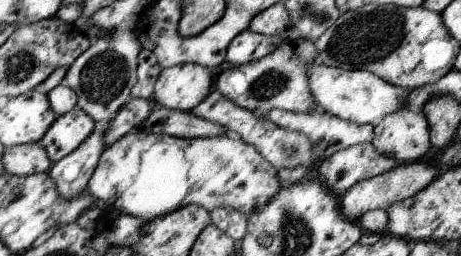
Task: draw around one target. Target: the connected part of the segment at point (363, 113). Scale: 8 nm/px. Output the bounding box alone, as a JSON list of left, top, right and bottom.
[308,61,411,125]

